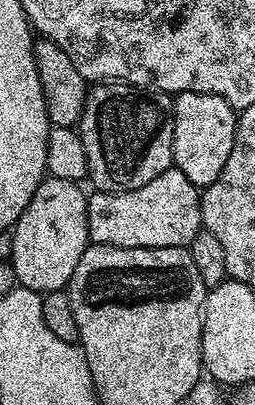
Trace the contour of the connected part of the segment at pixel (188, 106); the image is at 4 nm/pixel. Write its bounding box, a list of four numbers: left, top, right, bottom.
[172,92,237,189]

